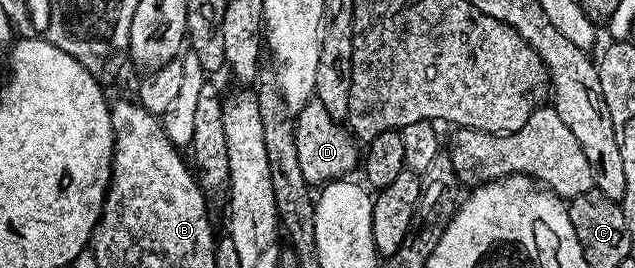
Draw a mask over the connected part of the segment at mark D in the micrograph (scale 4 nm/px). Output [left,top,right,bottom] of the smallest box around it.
[293,100,359,187]

